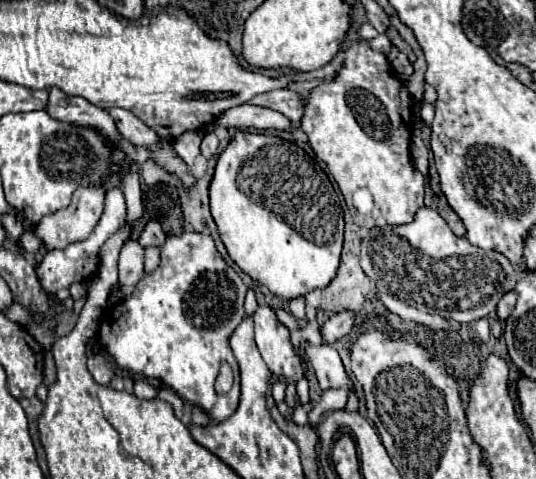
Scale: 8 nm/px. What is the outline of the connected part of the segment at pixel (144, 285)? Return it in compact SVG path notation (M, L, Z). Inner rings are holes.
M183 232L181 236L167 236L167 242L161 246L159 268L145 274L139 280L131 298L123 300L121 304L109 310L109 314L101 322L99 338L103 342L103 348L113 354L115 362L121 368L161 378L179 396L205 408L215 422L221 422L229 418L239 406L239 366L237 360L233 358L229 338L245 316L243 308L245 292L247 286L243 284L241 276L217 252L211 236L199 232ZM221 360L227 360L235 374L233 388L229 390L229 394L223 396L219 396L213 388Z

